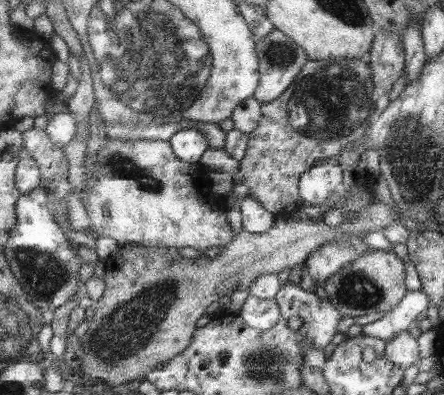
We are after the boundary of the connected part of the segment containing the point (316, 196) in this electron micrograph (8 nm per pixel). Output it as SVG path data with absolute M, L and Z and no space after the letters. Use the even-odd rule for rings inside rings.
M339 155L320 161L318 165L306 171L300 182L300 197L308 206L321 206L325 209L332 192L341 190L344 182L344 170L340 166Z

